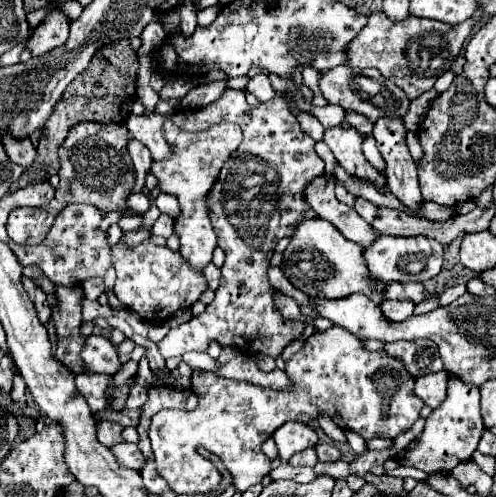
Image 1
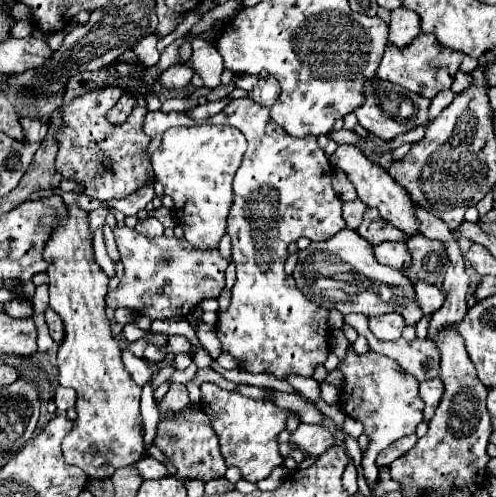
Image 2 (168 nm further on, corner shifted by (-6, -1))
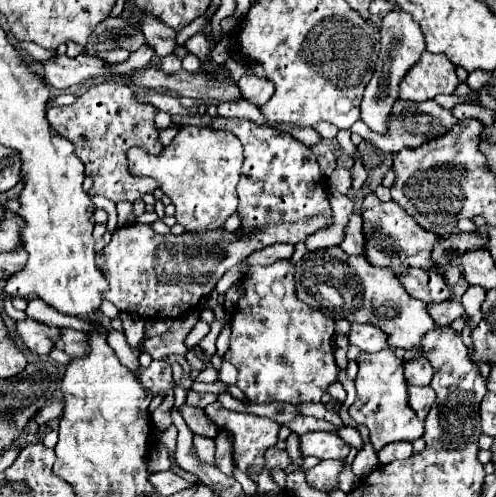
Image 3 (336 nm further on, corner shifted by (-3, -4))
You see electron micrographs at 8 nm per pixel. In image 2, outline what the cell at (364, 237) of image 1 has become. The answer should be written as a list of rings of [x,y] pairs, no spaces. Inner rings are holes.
[[[383,241],[383,243],[377,243],[377,245],[371,245],[373,247],[373,255],[379,263],[383,265],[391,265],[395,269],[401,269],[403,265],[409,263],[409,255],[407,255],[407,247],[403,241]]]

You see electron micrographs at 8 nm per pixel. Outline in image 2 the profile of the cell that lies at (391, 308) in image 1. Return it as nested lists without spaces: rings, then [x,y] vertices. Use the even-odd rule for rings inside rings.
[[[397,311],[377,315],[377,317],[369,317],[369,329],[373,331],[375,337],[379,337],[383,341],[399,339],[403,327],[405,327],[405,321],[403,321],[401,313],[397,313]]]

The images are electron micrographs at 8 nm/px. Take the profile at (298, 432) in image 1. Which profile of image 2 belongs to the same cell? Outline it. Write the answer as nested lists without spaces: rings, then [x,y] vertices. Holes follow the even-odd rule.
[[[299,423],[299,427],[291,433],[289,443],[293,443],[297,449],[301,449],[305,455],[319,457],[323,451],[327,451],[331,445],[335,445],[335,437],[331,431],[323,425],[307,425]]]

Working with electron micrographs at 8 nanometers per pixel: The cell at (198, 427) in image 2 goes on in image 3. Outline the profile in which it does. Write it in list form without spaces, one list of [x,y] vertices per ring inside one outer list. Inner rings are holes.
[[[194,436],[194,448],[200,462],[214,462],[214,440],[208,440],[204,436]]]

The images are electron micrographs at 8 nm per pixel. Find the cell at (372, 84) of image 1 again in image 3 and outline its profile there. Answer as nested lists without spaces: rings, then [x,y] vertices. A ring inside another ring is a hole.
[[[398,100],[398,102],[396,102],[396,108],[392,110],[392,124],[388,126],[388,128],[390,128],[390,130],[388,130],[388,136],[372,136],[372,132],[368,132],[368,128],[364,128],[364,122],[362,122],[362,120],[358,120],[358,122],[350,128],[350,132],[362,136],[366,142],[374,144],[376,148],[380,148],[380,150],[386,152],[386,154],[396,154],[396,152],[400,152],[400,150],[404,150],[404,148],[418,148],[418,146],[422,146],[422,144],[428,142],[428,140],[434,140],[434,138],[438,138],[438,136],[448,134],[456,122],[458,122],[458,120],[454,118],[454,114],[452,114],[450,110],[440,108],[434,100],[426,100],[424,104],[412,104],[410,100]],[[420,106],[422,106],[422,108],[426,106],[426,112],[424,112],[424,114],[420,112]]]

